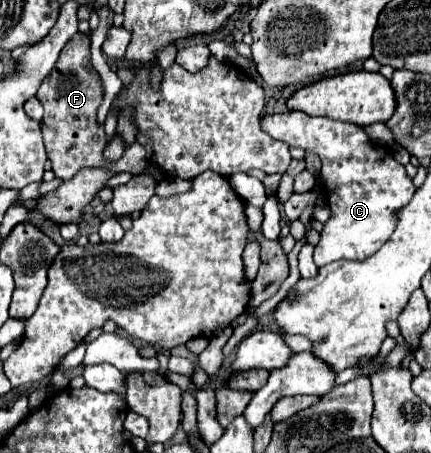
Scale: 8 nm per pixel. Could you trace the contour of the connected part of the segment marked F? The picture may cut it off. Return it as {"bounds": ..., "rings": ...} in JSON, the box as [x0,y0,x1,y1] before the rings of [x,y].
{"bounds":[37,33,145,181],"rings":[[[75,33],[69,39],[59,55],[55,69],[41,83],[37,99],[45,107],[45,115],[41,119],[43,139],[57,179],[67,181],[85,167],[103,167],[113,175],[119,175],[127,171],[127,161],[139,161],[141,157],[137,153],[145,153],[145,149],[135,141],[133,145],[125,147],[125,153],[119,161],[105,161],[103,157],[103,151],[107,147],[107,135],[103,125],[97,121],[97,109],[103,101],[103,81],[91,65],[89,35]]]}

